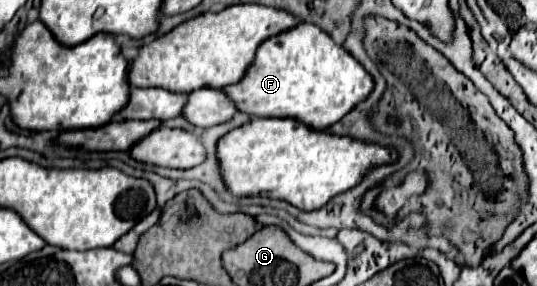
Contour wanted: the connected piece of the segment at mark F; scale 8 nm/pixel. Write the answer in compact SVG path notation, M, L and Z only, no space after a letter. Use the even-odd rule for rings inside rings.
M299 23L265 39L243 79L223 89L237 111L251 117L291 117L309 129L323 131L349 113L373 89L369 73L317 25Z

